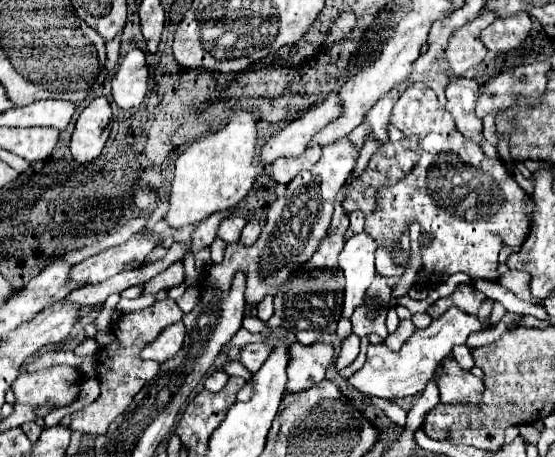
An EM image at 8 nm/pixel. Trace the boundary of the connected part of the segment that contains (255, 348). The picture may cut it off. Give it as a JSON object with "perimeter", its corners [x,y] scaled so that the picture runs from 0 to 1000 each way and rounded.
{"perimeter":[[[445,753],[438,757],[438,770],[434,770],[434,796],[445,801],[445,810],[459,818],[474,801],[474,788],[485,775],[488,775],[485,753]]]}

